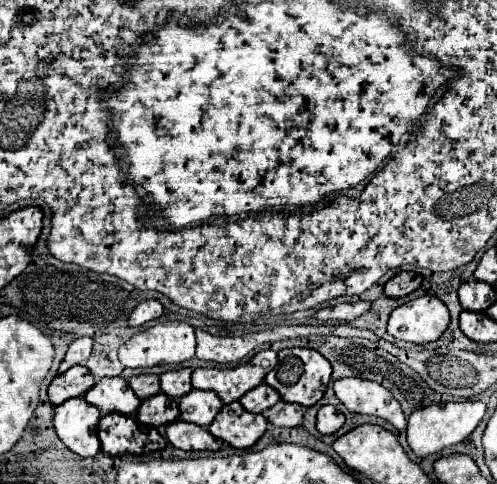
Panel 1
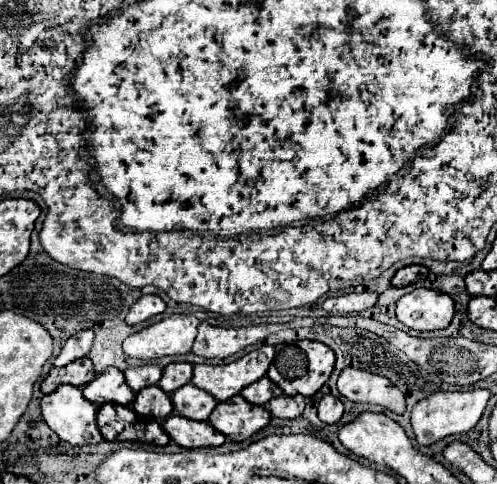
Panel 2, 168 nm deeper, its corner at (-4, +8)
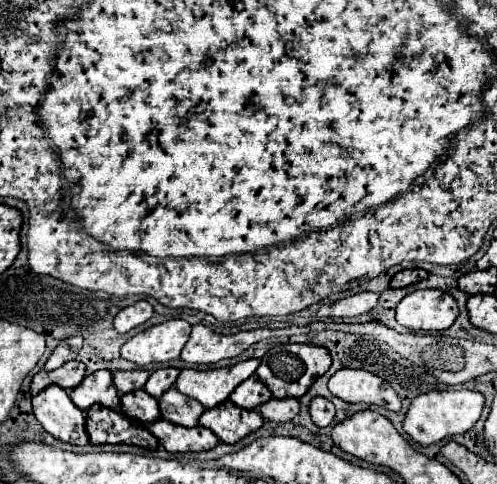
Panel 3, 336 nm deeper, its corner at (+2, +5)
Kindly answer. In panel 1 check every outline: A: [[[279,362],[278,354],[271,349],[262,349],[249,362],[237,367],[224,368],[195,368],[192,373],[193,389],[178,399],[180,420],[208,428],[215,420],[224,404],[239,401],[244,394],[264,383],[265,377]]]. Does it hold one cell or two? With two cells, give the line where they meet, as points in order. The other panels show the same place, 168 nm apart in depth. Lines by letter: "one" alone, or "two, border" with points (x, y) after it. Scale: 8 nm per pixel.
A: two, border (193, 389), (211, 390), (224, 403)

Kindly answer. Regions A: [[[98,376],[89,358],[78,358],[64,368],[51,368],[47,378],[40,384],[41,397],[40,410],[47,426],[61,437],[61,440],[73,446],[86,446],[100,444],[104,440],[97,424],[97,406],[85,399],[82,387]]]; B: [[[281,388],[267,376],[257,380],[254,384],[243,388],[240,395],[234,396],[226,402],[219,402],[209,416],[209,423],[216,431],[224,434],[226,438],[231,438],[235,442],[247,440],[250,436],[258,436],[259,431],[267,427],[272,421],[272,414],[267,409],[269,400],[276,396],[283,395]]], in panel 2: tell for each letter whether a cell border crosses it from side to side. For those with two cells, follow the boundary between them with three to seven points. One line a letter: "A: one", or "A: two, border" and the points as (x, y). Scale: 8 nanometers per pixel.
A: two, border (80, 388), (63, 383), (43, 395)
B: two, border (239, 395), (251, 403), (266, 406)

